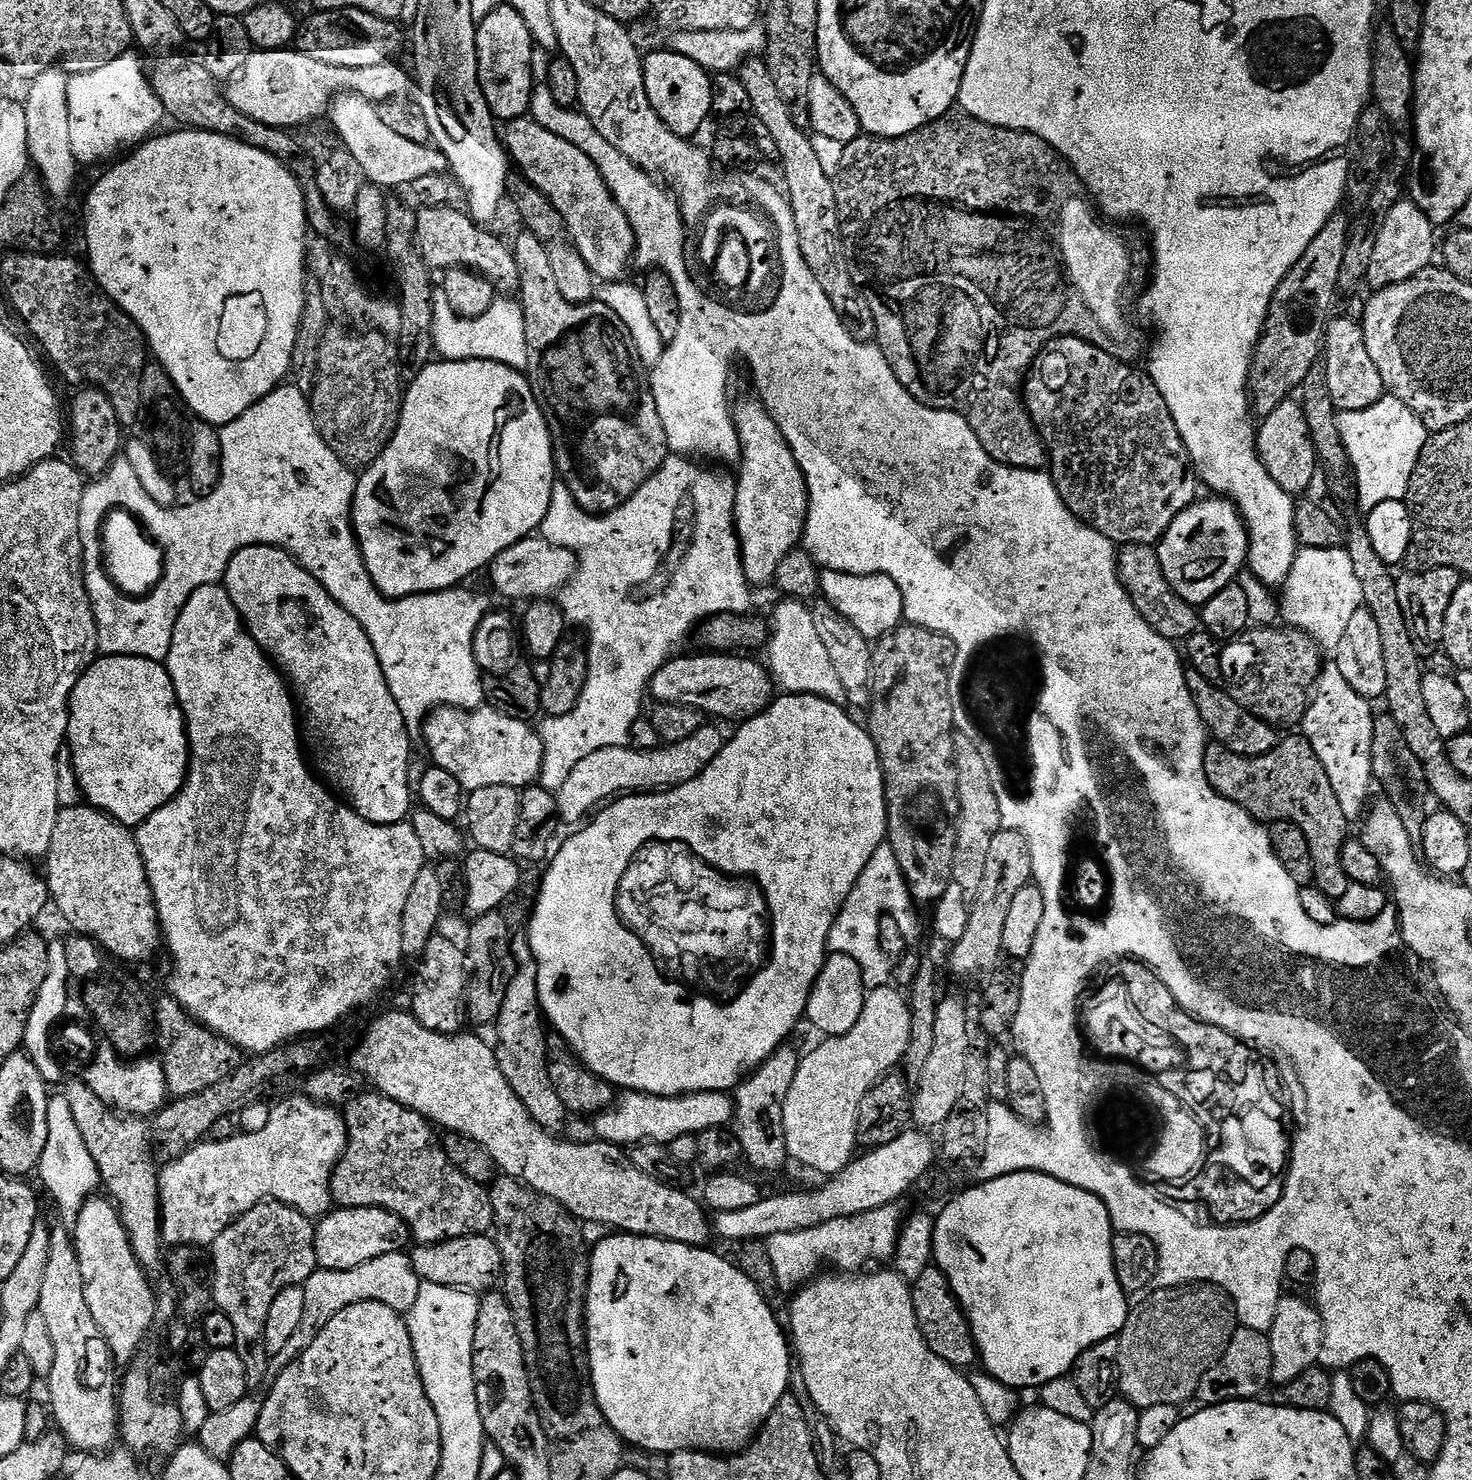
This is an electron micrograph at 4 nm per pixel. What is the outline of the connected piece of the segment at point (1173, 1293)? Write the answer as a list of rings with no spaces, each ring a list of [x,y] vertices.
[[[1199,1283],[1180,1284],[1176,1288],[1157,1287],[1144,1298],[1141,1304],[1131,1305],[1124,1328],[1118,1337],[1119,1395],[1139,1410],[1167,1404],[1184,1406],[1187,1400],[1196,1400],[1197,1378],[1210,1370],[1210,1366],[1220,1360],[1222,1354],[1226,1354],[1226,1346],[1230,1346],[1230,1338],[1238,1327],[1236,1306],[1222,1289],[1201,1286]]]

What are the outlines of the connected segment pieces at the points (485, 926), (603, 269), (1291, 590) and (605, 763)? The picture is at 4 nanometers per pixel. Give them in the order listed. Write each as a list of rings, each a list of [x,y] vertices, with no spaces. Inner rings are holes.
[[[497,910],[485,916],[477,916],[468,928],[468,944],[466,943],[468,981],[464,987],[464,998],[466,1020],[469,1025],[495,1025],[502,1010],[502,1002],[506,998],[509,977],[500,973],[500,963],[508,956],[508,947],[512,944],[512,932],[508,929],[508,920],[504,914],[503,911]]]
[[[532,117],[509,121],[502,134],[505,151],[522,170],[525,181],[547,196],[562,216],[565,231],[599,281],[621,281],[635,255],[636,236],[593,160],[573,143],[559,138],[545,123]]]
[[[1301,547],[1294,560],[1294,566],[1291,567],[1290,574],[1284,579],[1280,596],[1280,616],[1285,625],[1296,629],[1298,632],[1304,632],[1321,649],[1332,650],[1339,649],[1342,643],[1342,634],[1346,626],[1350,626],[1350,618],[1354,618],[1365,607],[1362,584],[1355,585],[1351,579],[1353,564],[1339,557],[1337,549],[1312,549]],[[1338,576],[1345,578],[1345,582],[1337,582]]]
[[[702,726],[690,738],[682,738],[682,742],[664,744],[648,752],[631,747],[594,750],[594,754],[586,754],[586,758],[582,758],[582,762],[578,762],[574,770],[570,770],[570,778],[566,778],[566,782],[562,782],[562,786],[556,791],[559,819],[564,819],[568,824],[579,825],[593,809],[615,797],[624,790],[619,788],[624,788],[627,784],[637,784],[637,789],[640,790],[667,790],[690,782],[702,775],[706,766],[714,762],[714,758],[718,758],[725,743],[726,736],[718,729]]]

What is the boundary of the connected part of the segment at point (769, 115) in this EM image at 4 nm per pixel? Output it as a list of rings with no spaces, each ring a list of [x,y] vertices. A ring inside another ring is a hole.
[[[761,57],[745,60],[738,70],[738,75],[750,97],[753,115],[767,125],[778,144],[780,166],[784,168],[787,186],[786,195],[792,206],[795,226],[798,229],[799,249],[802,250],[803,258],[806,259],[810,270],[813,270],[818,284],[825,291],[830,304],[856,342],[864,344],[875,341],[877,328],[873,307],[865,291],[855,284],[852,278],[851,257],[842,229],[840,211],[833,208],[831,212],[831,206],[837,207],[840,202],[831,175],[828,176],[813,142],[808,138],[809,133],[794,122],[791,109],[778,91],[767,61]]]

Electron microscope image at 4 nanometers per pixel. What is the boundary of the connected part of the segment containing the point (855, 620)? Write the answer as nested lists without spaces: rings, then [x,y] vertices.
[[[825,569],[820,576],[823,599],[828,600],[869,642],[892,632],[904,620],[904,603],[898,584],[889,575],[850,575]]]

